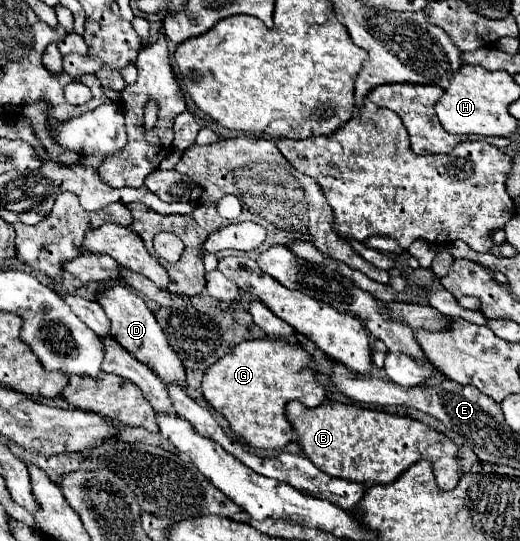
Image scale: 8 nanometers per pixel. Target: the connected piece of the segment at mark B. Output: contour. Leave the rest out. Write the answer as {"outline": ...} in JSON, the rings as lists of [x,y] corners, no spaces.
{"outline":[[[291,401],[287,405],[287,417],[303,445],[303,453],[327,475],[359,483],[393,483],[413,463],[427,459],[433,463],[435,479],[443,491],[455,489],[459,483],[459,447],[445,433],[439,433],[411,417],[399,417],[341,401],[323,403],[315,409]]]}

